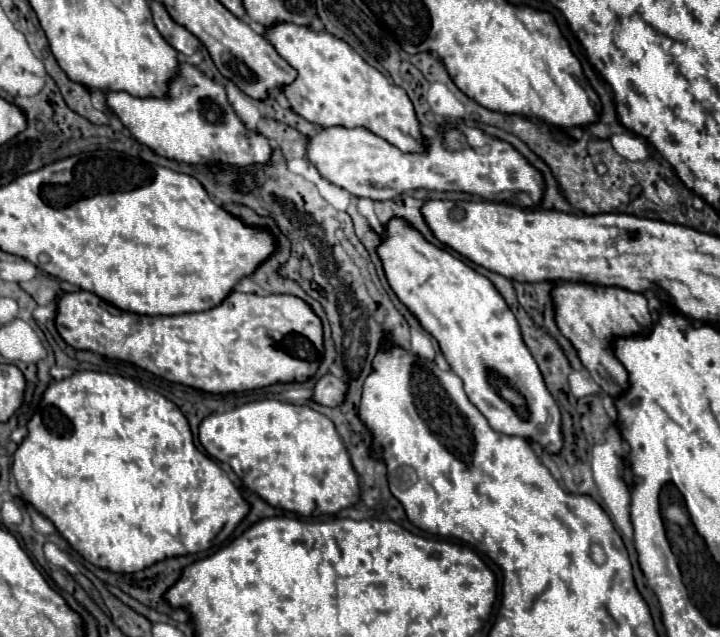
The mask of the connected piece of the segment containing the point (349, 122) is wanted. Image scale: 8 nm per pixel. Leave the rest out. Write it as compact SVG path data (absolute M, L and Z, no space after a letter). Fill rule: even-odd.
M289 22L265 28L265 38L277 54L297 70L295 82L281 88L295 114L323 128L361 126L403 152L423 152L419 122L405 90L389 84L387 78L369 66L347 42L327 30L315 30L311 26L297 26Z

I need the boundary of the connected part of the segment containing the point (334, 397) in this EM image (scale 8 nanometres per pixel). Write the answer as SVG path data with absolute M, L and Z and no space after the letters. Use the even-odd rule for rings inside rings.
M325 374L315 382L313 400L323 406L337 406L343 402L345 390L347 390L347 386L343 384L343 380L339 380L331 374Z

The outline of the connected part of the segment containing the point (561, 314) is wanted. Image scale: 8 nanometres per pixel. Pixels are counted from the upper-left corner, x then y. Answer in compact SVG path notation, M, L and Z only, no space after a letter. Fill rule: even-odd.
M553 282L551 300L555 306L555 322L561 334L573 344L583 366L589 370L591 378L609 396L619 396L627 390L627 370L611 352L611 340L615 336L633 336L651 330L651 312L647 298L643 294L619 288L619 286L599 286L585 282Z

